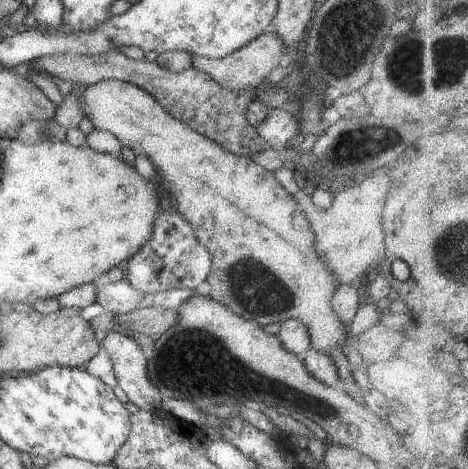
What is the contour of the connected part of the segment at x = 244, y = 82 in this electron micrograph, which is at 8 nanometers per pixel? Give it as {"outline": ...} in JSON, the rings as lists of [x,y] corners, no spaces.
{"outline":[[[262,33],[254,40],[246,43],[238,50],[227,54],[219,59],[209,59],[194,55],[192,62],[194,68],[209,74],[216,82],[225,89],[241,91],[242,89],[252,90],[266,81],[267,76],[278,65],[285,61],[287,48],[282,39],[274,33]]]}

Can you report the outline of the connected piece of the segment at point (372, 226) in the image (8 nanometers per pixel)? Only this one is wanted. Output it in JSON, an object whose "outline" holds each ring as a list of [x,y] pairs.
{"outline":[[[382,170],[344,187],[336,187],[333,204],[328,209],[314,205],[311,195],[306,194],[301,187],[293,195],[315,232],[317,253],[331,268],[339,284],[355,284],[368,267],[379,265],[385,257],[383,208],[391,189],[392,174]]]}

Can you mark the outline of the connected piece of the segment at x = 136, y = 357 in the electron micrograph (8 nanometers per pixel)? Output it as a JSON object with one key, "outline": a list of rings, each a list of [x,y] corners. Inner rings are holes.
{"outline":[[[123,330],[110,332],[101,343],[109,354],[110,360],[113,362],[117,385],[124,390],[129,401],[136,404],[138,408],[147,410],[148,412],[159,412],[162,404],[161,392],[148,378],[148,360],[142,353],[142,348],[138,345],[135,338],[132,337],[132,334]]]}

